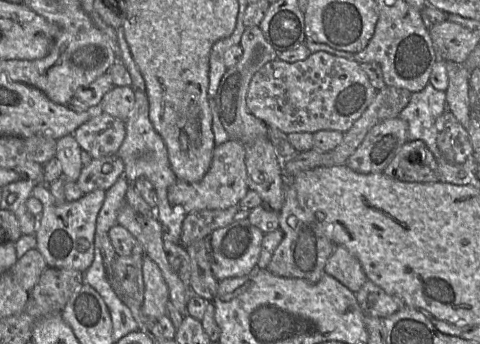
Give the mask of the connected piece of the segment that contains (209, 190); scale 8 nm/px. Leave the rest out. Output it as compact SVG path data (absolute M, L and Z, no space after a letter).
M233 139L216 145L213 150L210 168L202 180L196 183L188 183L177 179L167 190L169 203L172 206L182 206L187 214L193 211L224 210L232 206L237 206L249 191L245 153L244 145Z

